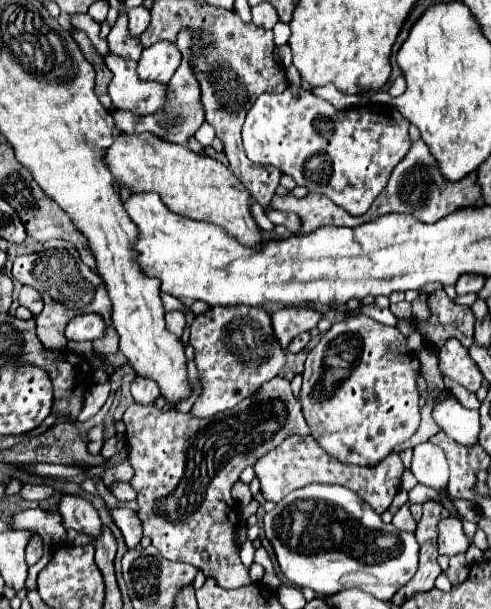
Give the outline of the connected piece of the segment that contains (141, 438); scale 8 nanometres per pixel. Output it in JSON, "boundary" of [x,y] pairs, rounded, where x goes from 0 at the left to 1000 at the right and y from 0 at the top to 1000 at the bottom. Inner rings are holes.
{"boundary":[[[560,617],[556,624],[540,627],[523,647],[503,650],[503,654],[499,654],[495,660],[487,660],[475,673],[450,677],[446,683],[434,683],[434,686],[397,686],[393,680],[373,680],[373,677],[360,677],[360,673],[352,673],[352,670],[348,670],[348,673],[324,673],[324,670],[316,670],[312,663],[303,663],[303,667],[267,663],[267,667],[255,673],[255,680],[251,680],[251,693],[255,693],[255,700],[259,700],[259,713],[255,713],[255,716],[259,716],[259,732],[263,732],[263,742],[267,742],[263,759],[267,759],[267,765],[275,768],[275,782],[271,782],[271,788],[267,788],[267,798],[283,808],[279,828],[283,828],[283,851],[287,851],[291,867],[295,867],[291,877],[312,887],[316,900],[328,906],[332,916],[340,916],[340,920],[348,920],[348,923],[381,923],[381,926],[393,926],[393,929],[401,929],[405,936],[413,936],[413,943],[418,943],[422,949],[434,949],[434,952],[438,952],[446,962],[454,962],[454,966],[491,966],[491,962],[511,959],[507,936],[491,926],[487,910],[483,910],[483,897],[479,897],[479,890],[475,890],[475,883],[479,883],[479,867],[483,867],[483,857],[487,857],[487,854],[483,854],[479,821],[470,818],[470,801],[475,801],[475,795],[487,788],[487,778],[491,778],[503,765],[515,765],[532,749],[540,749],[544,742],[552,742],[556,736],[564,736],[585,716],[593,716],[593,713],[629,716],[629,713],[633,713],[633,706],[629,706],[629,700],[625,700],[625,693],[621,693],[621,686],[617,686],[613,660],[597,650],[589,624],[580,624],[580,621],[572,621],[572,617]]]}

